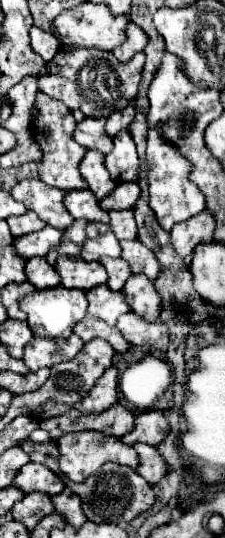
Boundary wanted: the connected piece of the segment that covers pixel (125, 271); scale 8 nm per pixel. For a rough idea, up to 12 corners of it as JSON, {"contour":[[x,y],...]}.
{"contour":[[101,258],[107,286],[121,290],[131,276],[121,258]]}

